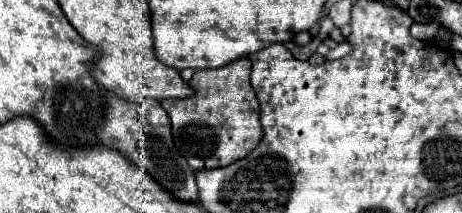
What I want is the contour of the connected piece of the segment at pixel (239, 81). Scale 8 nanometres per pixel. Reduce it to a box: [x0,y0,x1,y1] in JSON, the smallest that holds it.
[161,58,263,170]

